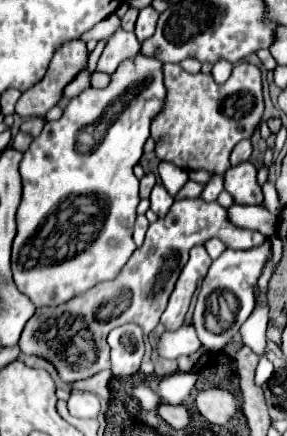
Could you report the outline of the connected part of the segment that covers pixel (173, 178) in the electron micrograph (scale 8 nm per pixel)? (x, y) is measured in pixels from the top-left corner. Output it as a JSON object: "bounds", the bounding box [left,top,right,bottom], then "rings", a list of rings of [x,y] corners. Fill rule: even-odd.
{"bounds":[159,162,189,197],"rings":[[[169,162],[159,164],[159,176],[163,180],[163,186],[165,186],[166,190],[169,190],[169,194],[173,197],[181,190],[181,186],[189,180],[189,176],[187,176],[187,172],[183,168],[177,168],[177,166],[169,164]]]}

